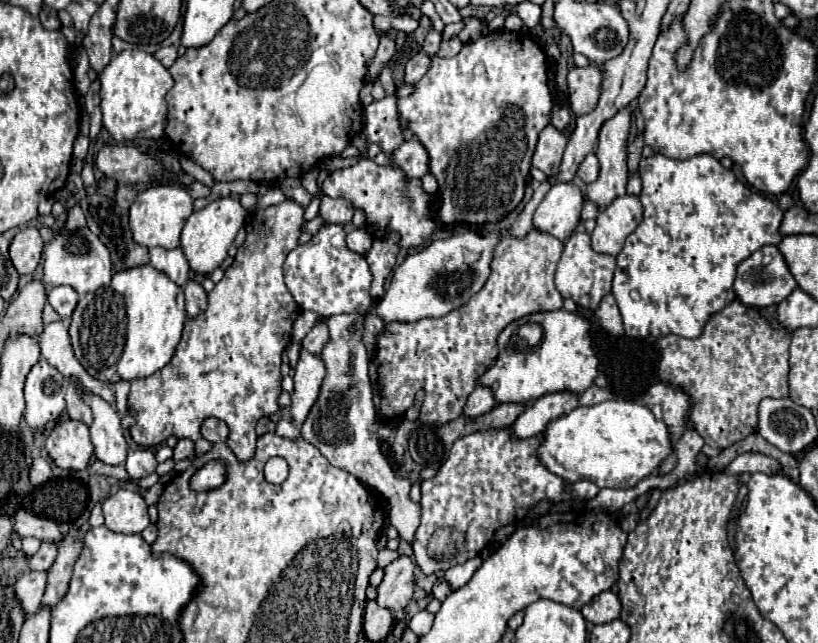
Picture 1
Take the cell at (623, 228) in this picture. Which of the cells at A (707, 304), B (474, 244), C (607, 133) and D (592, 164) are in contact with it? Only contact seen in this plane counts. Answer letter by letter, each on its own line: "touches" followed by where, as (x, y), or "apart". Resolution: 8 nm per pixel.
A: touches (635, 227)
B: apart
C: touches (612, 201)
D: apart

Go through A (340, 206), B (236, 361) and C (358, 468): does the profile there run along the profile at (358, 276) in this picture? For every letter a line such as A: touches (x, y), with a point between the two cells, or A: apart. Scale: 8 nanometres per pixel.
A: touches (333, 224)
B: touches (284, 280)
C: touches (343, 313)

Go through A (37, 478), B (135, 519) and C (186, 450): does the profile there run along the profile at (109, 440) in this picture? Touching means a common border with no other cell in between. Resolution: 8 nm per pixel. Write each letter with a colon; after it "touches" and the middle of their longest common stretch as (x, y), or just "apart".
A: apart
B: apart
C: apart

